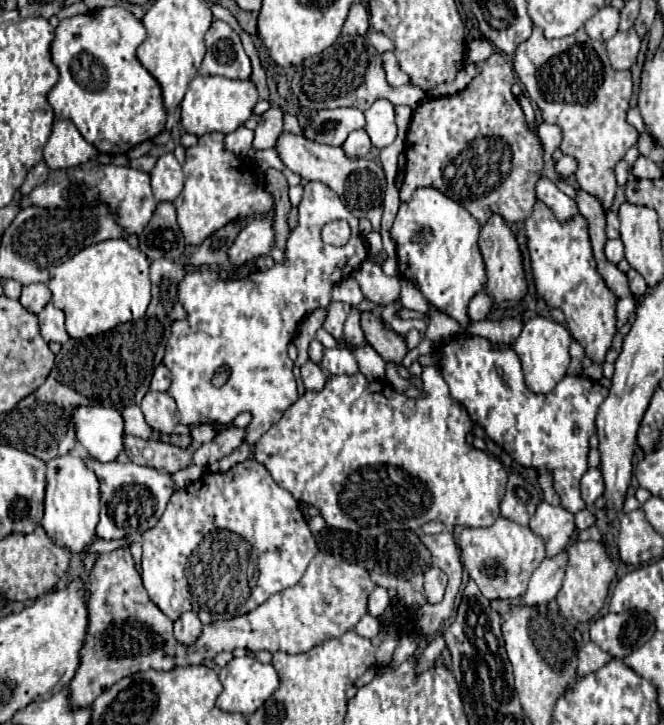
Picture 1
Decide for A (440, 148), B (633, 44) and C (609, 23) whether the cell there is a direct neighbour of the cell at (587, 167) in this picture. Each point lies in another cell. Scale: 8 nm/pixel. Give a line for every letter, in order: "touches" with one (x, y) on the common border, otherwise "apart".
A: touches (514, 70)
B: touches (610, 62)
C: touches (591, 37)

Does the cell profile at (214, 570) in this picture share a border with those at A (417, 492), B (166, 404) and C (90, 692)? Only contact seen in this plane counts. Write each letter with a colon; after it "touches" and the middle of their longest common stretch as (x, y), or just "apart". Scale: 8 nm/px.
A: touches (275, 480)
B: apart
C: touches (269, 597)

